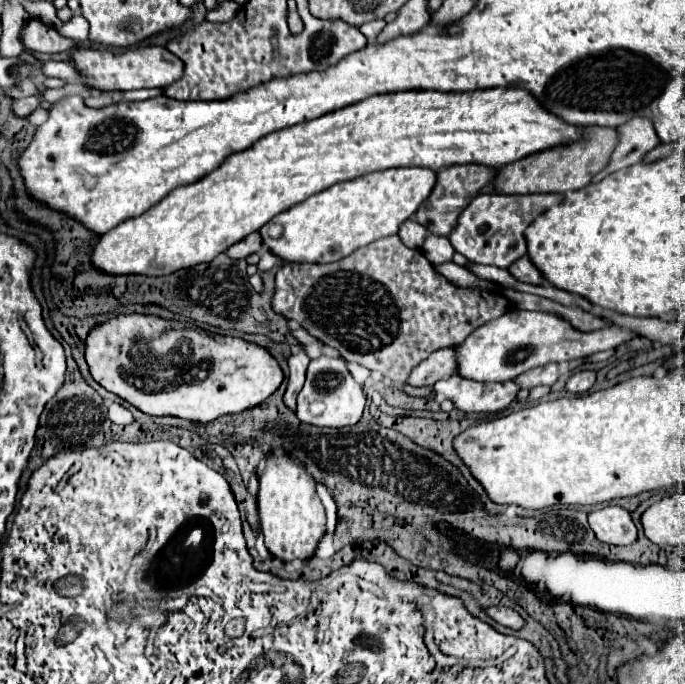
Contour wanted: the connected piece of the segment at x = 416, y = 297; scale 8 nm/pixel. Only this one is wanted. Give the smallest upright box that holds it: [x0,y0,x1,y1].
[272,235,512,385]

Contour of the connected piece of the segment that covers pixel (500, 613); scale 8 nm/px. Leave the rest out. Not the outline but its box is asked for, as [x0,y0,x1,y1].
[486,607,524,629]

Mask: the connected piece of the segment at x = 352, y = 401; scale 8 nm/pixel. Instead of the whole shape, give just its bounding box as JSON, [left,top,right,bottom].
[296,357,366,427]

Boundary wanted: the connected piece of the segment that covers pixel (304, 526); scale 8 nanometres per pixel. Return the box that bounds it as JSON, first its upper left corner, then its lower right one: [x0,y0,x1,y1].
[258,453,326,563]

